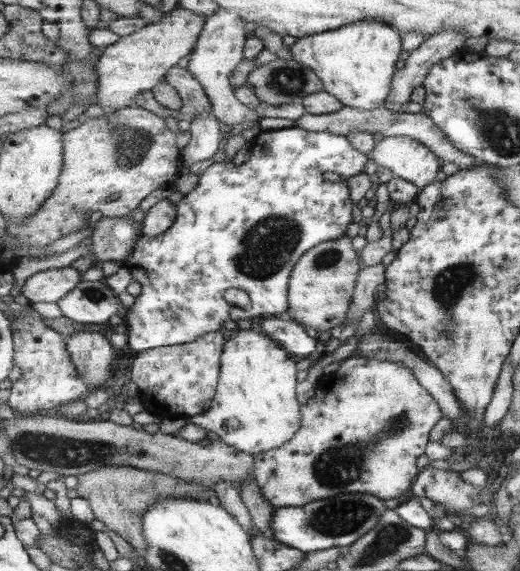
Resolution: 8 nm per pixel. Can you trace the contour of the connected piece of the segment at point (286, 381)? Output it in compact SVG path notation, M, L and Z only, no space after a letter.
M239 329L228 334L221 358L220 385L210 408L192 421L215 432L225 443L254 456L283 447L301 429L301 403L297 399L297 363L267 334Z

